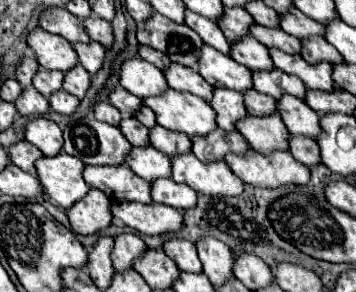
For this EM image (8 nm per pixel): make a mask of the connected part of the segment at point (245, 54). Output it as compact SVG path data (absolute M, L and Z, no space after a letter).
M246 36L244 40L232 44L232 58L250 68L252 72L258 72L258 70L274 70L274 64L272 64L272 56L268 52L268 48L264 44L260 44L254 36Z

